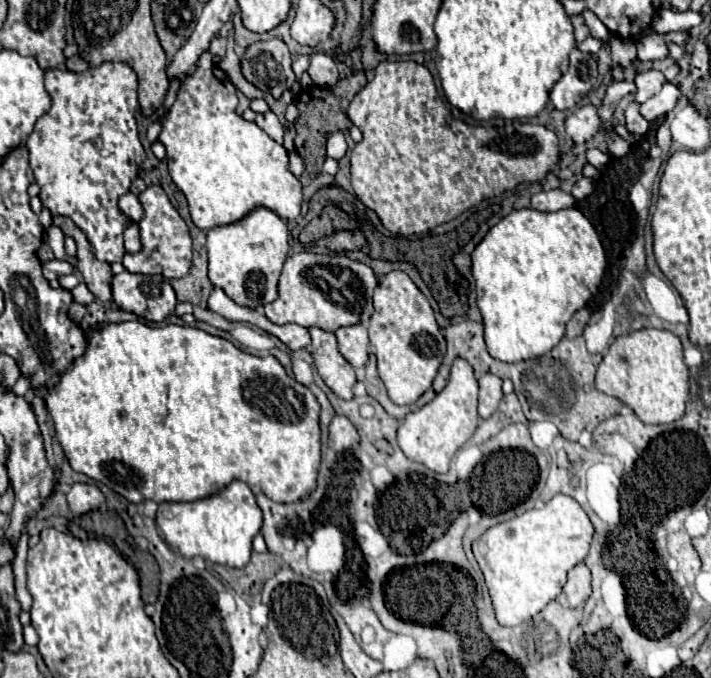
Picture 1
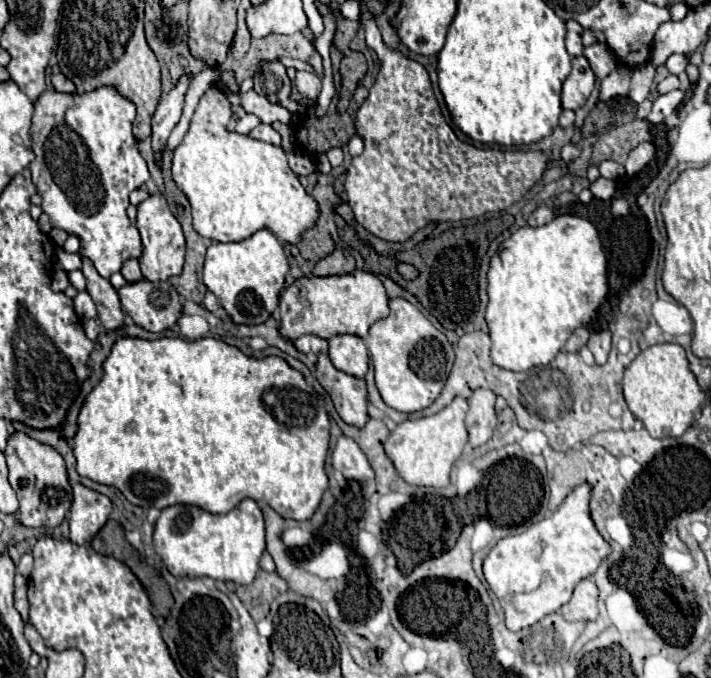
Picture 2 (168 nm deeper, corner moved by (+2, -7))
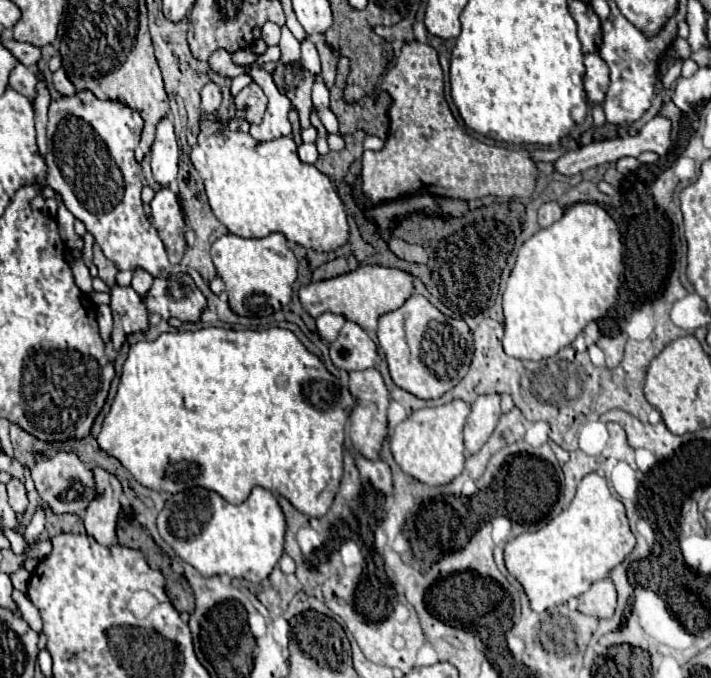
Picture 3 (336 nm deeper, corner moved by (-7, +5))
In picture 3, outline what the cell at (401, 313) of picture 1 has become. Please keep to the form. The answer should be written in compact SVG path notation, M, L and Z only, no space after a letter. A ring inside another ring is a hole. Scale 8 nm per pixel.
M412 294L398 310L382 314L376 334L394 384L416 398L440 398L468 372L472 358L472 334L468 324L444 316L420 294Z

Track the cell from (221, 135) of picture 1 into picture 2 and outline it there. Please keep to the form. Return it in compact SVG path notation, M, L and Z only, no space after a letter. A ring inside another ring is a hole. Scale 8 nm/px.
M209 88L191 118L189 132L183 142L175 148L173 156L173 180L185 192L193 210L193 228L209 240L215 242L241 242L259 230L273 232L279 240L289 244L299 244L301 234L317 224L319 204L305 192L297 174L289 168L283 148L253 140L247 134L227 132L227 122L231 120L231 104L219 88Z

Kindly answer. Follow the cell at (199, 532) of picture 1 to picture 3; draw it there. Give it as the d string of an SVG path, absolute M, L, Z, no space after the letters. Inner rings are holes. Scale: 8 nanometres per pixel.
M256 486L248 500L234 506L206 488L174 494L158 514L158 532L174 552L202 576L228 574L250 582L264 580L284 552L286 520L270 490Z

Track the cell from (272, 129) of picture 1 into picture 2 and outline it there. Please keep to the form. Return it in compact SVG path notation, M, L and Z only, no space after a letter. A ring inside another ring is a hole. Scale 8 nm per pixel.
M259 124L257 128L253 128L249 132L251 138L255 140L261 140L261 142L269 142L269 144L275 144L275 146L281 146L281 136L269 126L269 124Z

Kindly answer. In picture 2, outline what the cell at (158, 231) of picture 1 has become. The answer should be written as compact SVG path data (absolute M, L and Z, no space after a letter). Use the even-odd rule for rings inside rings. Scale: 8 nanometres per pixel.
M151 194L147 200L143 200L137 206L137 228L141 232L143 240L143 256L141 256L141 272L147 280L169 280L173 276L179 276L183 270L183 256L185 256L185 238L181 224L171 214L167 200L163 194Z

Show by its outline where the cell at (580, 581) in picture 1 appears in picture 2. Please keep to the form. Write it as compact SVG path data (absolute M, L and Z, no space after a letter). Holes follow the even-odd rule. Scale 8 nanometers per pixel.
M585 578L577 584L573 598L561 608L565 620L595 620L597 618L597 586L591 578Z

